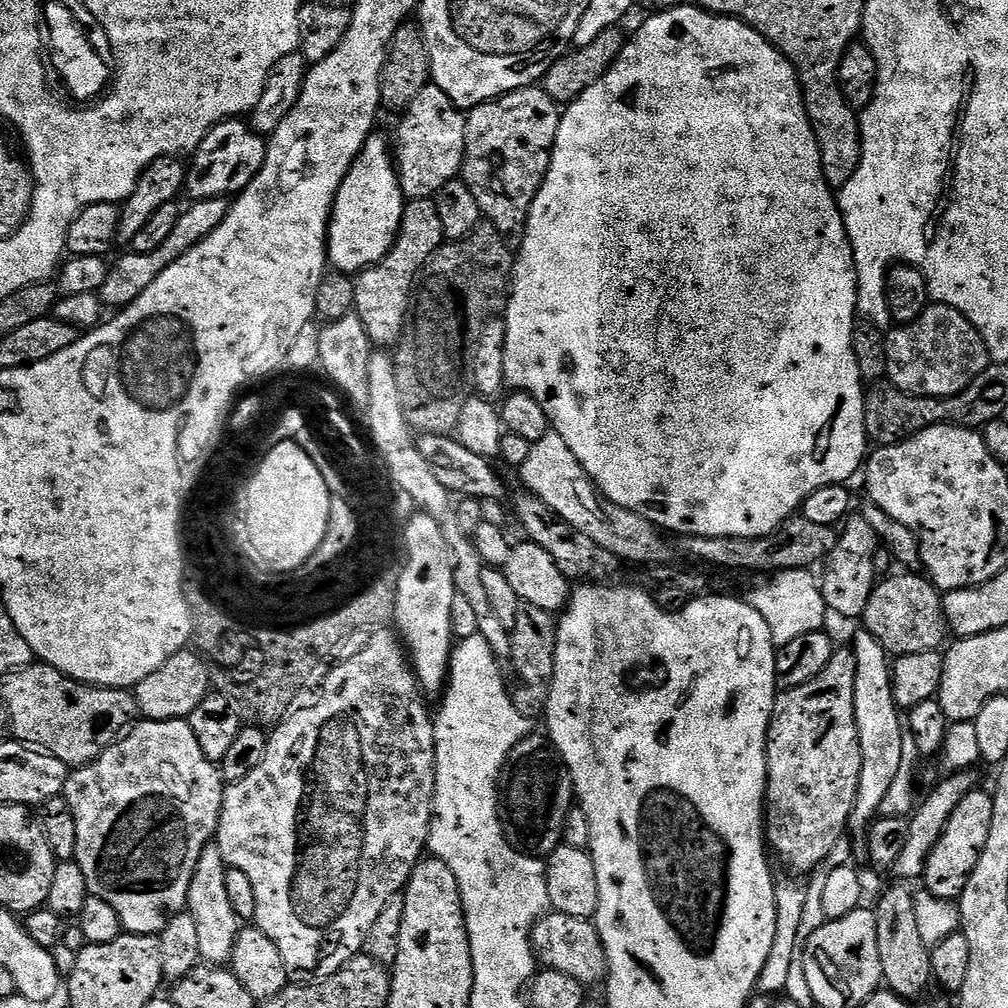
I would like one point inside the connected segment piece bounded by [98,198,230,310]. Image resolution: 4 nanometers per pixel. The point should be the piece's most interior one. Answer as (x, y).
(126, 280)

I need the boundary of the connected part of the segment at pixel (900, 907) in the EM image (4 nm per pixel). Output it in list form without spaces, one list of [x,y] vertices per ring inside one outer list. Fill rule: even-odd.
[[[896,882],[893,888],[888,888],[881,894],[880,901],[874,904],[874,911],[883,983],[887,991],[901,996],[903,1000],[915,1002],[927,990],[928,984],[933,983],[932,954],[929,944],[922,942],[922,933],[918,930],[916,896],[908,888],[911,887]]]

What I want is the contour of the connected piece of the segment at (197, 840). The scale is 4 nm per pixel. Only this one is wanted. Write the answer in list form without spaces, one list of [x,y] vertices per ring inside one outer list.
[[[141,719],[101,756],[69,775],[62,795],[74,814],[74,826],[78,826],[74,863],[86,874],[89,893],[114,906],[125,933],[156,936],[172,916],[187,909],[190,878],[194,878],[202,850],[213,843],[225,787],[219,767],[202,754],[187,719]]]

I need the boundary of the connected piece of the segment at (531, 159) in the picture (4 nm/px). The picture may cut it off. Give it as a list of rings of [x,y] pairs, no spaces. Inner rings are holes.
[[[529,86],[508,92],[496,100],[487,100],[466,116],[466,150],[462,179],[480,207],[480,215],[506,238],[519,237],[528,226],[528,215],[552,161],[552,147],[558,134],[561,105],[554,103],[543,87]]]

